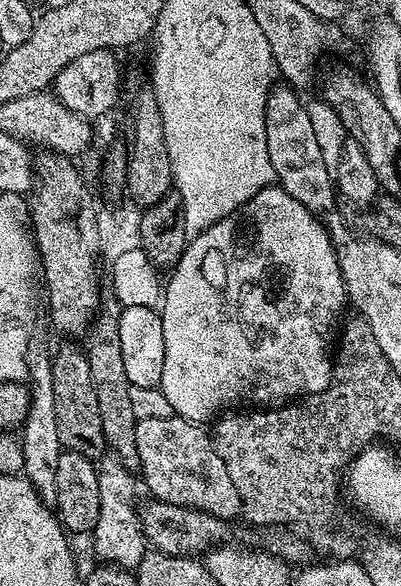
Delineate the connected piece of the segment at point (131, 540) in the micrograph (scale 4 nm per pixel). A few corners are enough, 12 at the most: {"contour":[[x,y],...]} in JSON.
{"contour":[[98,460],[96,560],[134,569],[149,550],[136,476]]}

